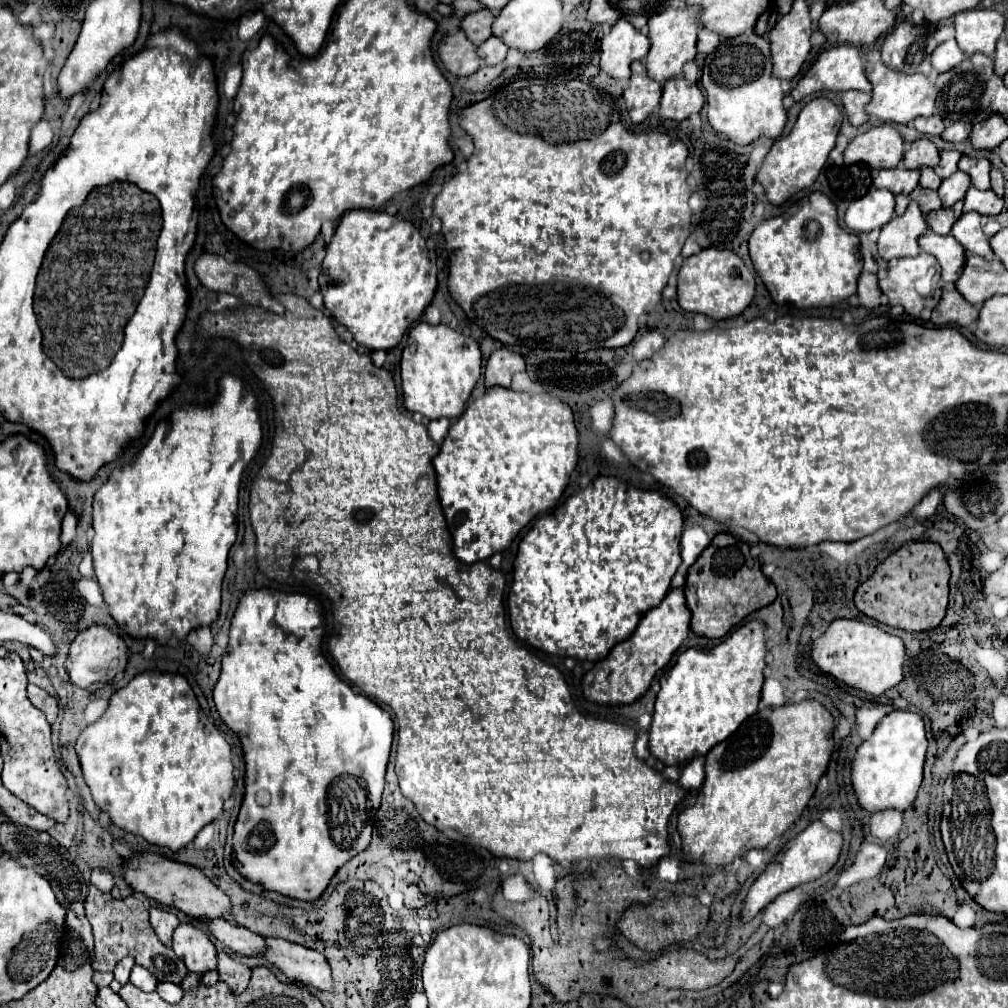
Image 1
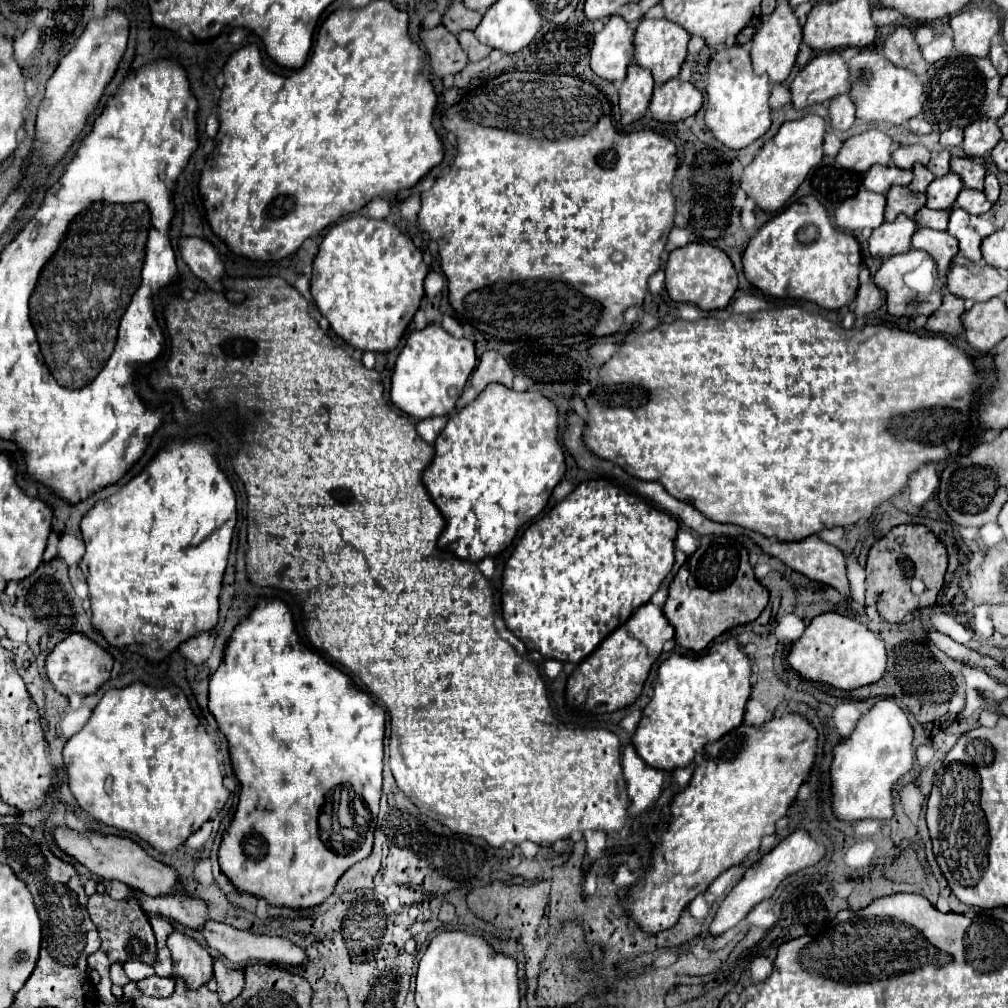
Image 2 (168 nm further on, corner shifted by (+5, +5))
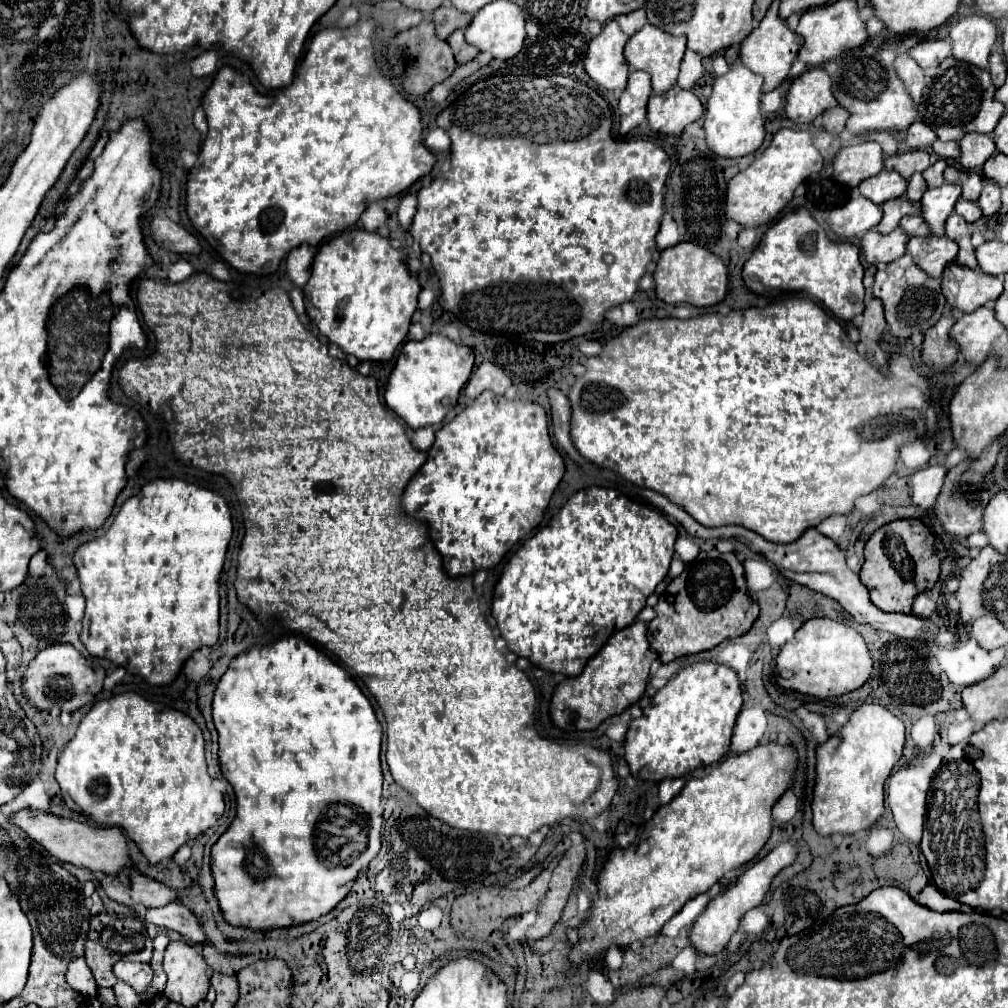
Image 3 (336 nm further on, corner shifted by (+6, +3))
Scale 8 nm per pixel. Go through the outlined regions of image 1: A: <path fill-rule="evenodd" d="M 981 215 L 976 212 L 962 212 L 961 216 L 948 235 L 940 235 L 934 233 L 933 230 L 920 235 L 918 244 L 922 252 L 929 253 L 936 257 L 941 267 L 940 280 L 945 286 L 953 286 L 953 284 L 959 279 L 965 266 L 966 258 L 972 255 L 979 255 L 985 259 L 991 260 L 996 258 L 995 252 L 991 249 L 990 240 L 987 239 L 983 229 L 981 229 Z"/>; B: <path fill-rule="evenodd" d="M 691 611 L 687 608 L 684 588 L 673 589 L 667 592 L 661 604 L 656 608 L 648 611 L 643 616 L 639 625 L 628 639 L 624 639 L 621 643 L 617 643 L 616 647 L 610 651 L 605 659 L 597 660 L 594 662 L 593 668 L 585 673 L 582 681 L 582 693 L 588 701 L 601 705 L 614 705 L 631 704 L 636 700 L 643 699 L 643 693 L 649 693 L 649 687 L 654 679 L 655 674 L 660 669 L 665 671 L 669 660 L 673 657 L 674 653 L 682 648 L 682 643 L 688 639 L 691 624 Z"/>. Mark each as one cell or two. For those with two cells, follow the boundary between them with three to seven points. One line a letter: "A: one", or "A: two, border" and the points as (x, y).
A: two, border (949, 234), (963, 247), (967, 256)
B: one

